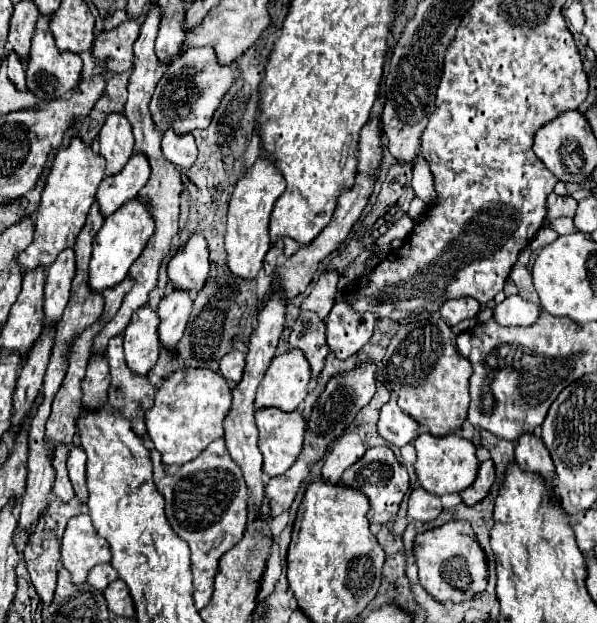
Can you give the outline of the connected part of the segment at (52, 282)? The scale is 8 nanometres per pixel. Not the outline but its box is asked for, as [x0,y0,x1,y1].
[45,249,75,325]

